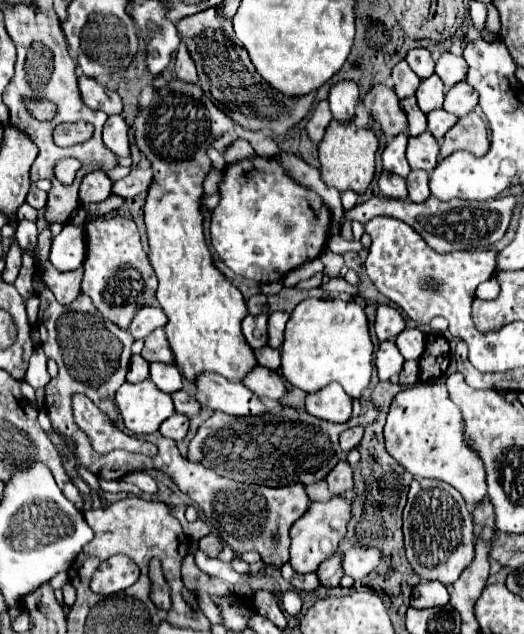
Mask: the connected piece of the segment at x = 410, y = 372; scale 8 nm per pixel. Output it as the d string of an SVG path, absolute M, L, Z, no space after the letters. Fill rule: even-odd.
M407 360L403 364L403 370L399 374L399 382L401 384L415 384L415 382L419 382L419 364L417 364L417 360Z

